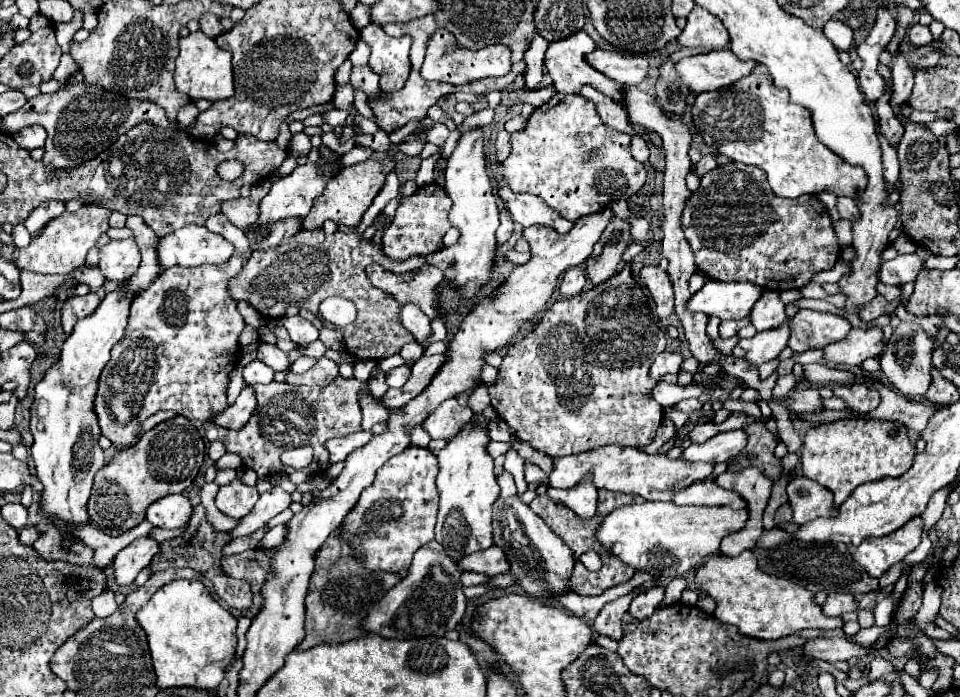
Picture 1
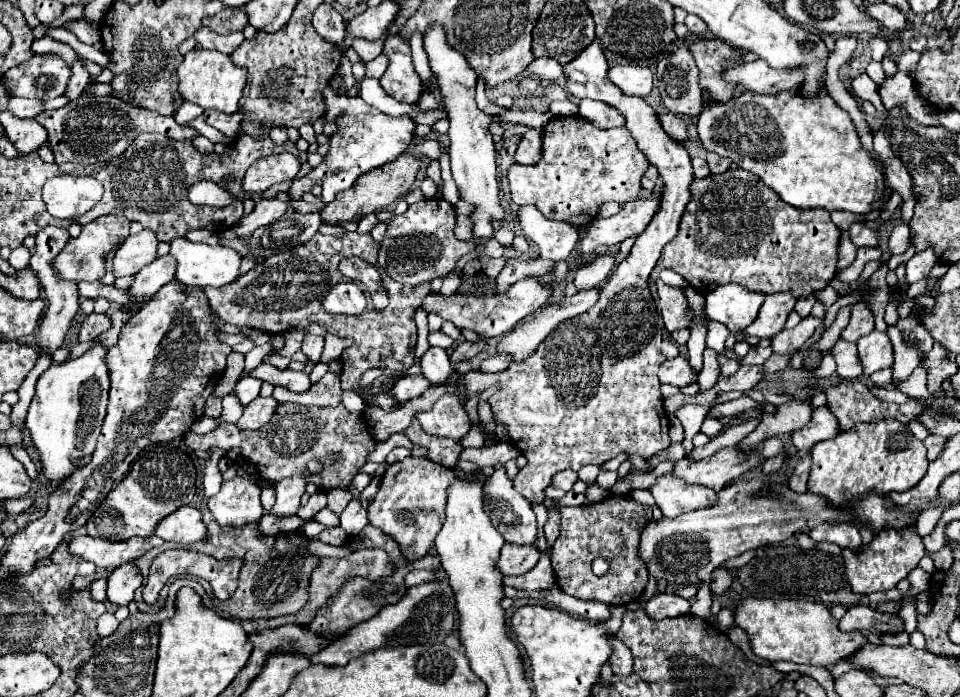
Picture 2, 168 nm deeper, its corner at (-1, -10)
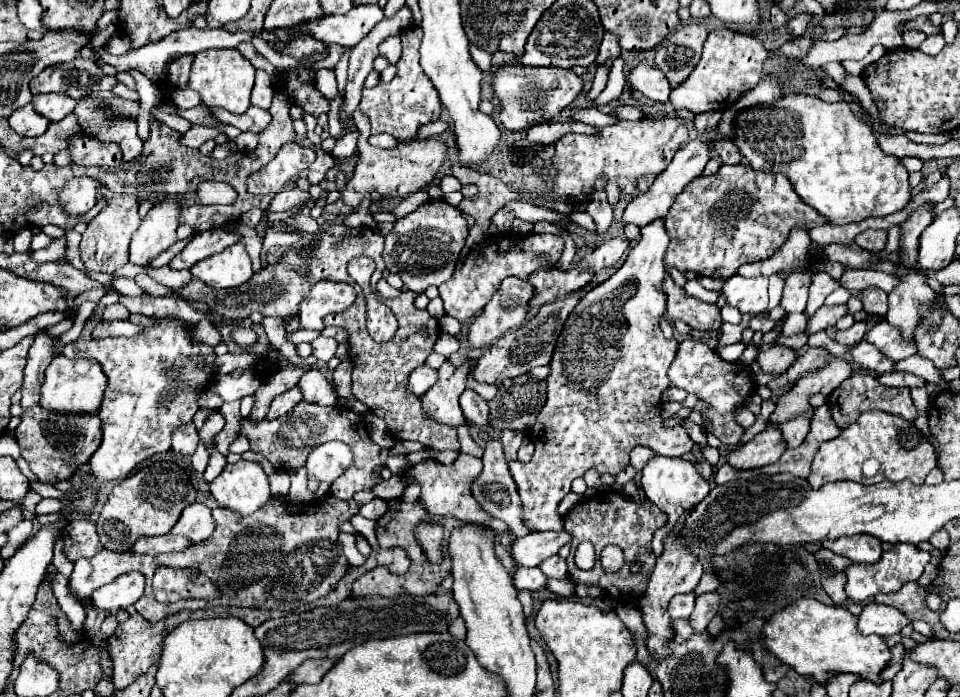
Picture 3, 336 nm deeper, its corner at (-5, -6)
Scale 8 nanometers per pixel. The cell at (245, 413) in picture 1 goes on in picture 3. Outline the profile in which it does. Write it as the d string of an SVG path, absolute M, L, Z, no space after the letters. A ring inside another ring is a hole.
M295 385L293 389L289 389L289 391L285 391L273 399L271 409L267 413L267 419L277 419L277 417L285 415L287 411L291 411L301 401L303 401L303 393L299 391L299 385Z

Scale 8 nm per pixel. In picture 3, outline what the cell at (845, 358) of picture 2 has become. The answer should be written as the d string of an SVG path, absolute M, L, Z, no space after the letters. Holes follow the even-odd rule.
M861 341L859 345L853 347L851 351L853 355L853 361L865 369L871 369L871 371L877 371L877 373L885 373L885 371L893 371L895 369L895 361L887 359L879 349L875 349L875 345L867 343L867 341Z

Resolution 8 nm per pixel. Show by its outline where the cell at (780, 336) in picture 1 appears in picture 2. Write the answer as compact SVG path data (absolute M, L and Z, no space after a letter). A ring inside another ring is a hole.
M805 317L805 319L801 319L801 323L797 327L783 329L779 335L775 335L771 339L773 353L779 353L779 355L791 355L791 353L795 353L799 347L803 347L803 343L807 343L807 339L813 335L813 331L819 325L821 325L821 319Z

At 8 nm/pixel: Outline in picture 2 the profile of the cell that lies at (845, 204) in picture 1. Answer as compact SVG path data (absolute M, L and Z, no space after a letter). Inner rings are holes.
M855 221L849 227L849 235L851 235L851 241L857 247L873 247L873 245L879 243L879 235L873 229L869 229L865 223L861 223L861 221Z

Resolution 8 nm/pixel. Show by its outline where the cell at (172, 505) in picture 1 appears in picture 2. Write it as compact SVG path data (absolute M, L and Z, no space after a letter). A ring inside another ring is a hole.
M181 507L175 515L167 515L167 519L155 529L155 535L175 543L197 543L205 539L205 533L201 513L195 507Z

